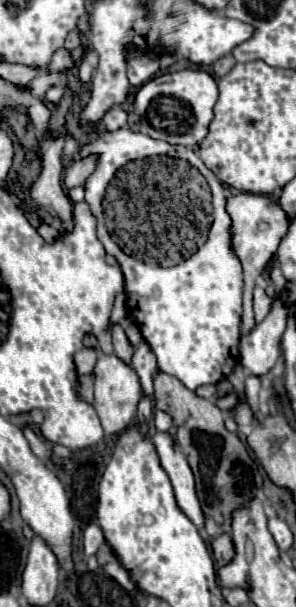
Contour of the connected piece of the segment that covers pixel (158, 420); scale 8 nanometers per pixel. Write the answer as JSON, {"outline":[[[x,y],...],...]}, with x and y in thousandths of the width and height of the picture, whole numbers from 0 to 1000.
{"outline":[[[524,677],[517,680],[517,700],[524,700],[530,710],[571,710],[578,687],[564,680],[551,680],[551,677]]]}

